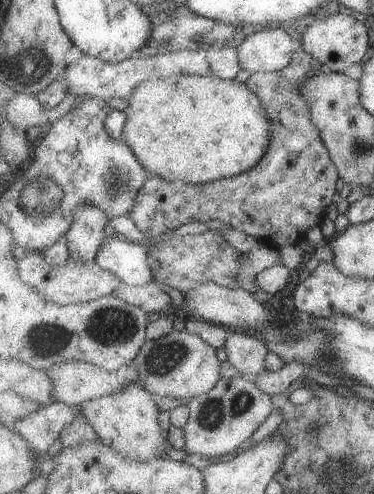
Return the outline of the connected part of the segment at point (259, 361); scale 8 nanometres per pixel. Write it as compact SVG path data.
M230 331L224 348L232 365L244 376L255 379L266 369L265 361L270 349L267 343L260 339L260 335L253 332L240 334Z

